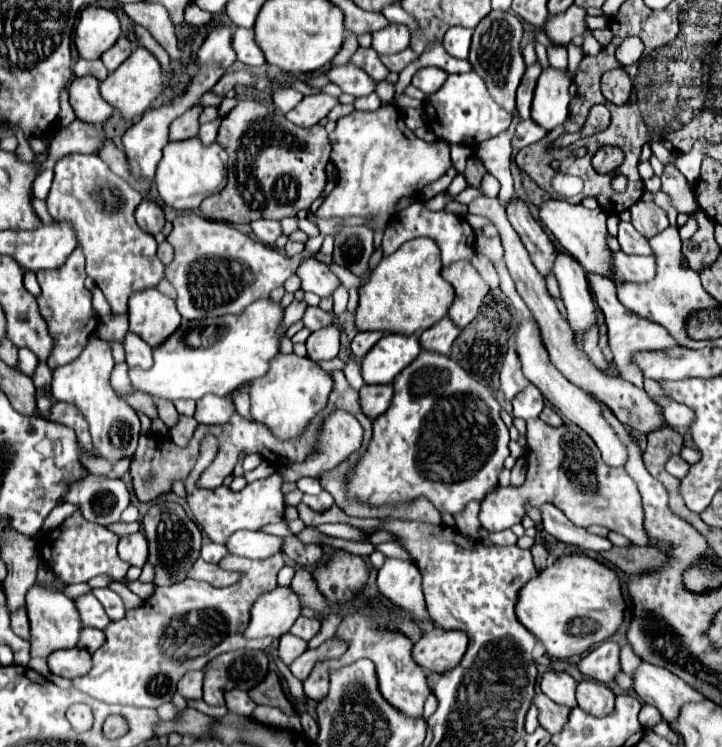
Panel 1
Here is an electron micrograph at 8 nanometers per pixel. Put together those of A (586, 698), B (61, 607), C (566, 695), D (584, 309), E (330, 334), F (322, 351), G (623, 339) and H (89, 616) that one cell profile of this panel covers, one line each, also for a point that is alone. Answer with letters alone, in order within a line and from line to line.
A
B
C
D
E F
G
H

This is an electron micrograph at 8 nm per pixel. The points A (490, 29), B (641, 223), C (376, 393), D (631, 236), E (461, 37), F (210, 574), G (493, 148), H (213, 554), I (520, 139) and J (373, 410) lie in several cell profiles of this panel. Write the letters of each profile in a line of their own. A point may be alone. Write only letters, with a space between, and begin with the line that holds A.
A
B
C J
D
E
F
G
H
I

